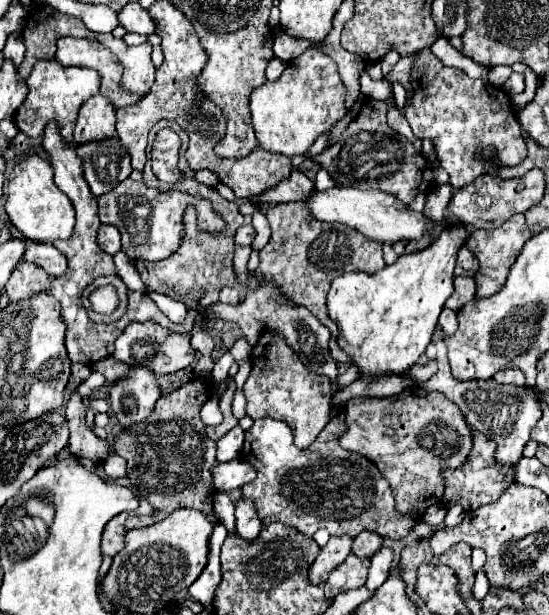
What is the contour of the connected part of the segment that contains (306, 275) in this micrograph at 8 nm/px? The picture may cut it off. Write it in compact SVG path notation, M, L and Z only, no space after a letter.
M282 202L268 208L266 218L272 228L272 236L268 244L260 250L260 262L276 262L276 282L294 300L310 308L310 312L330 330L330 354L336 362L346 362L346 354L338 348L336 336L338 328L328 318L326 312L326 292L330 288L330 280L342 276L346 272L378 272L384 268L382 260L382 244L374 244L374 240L366 240L358 236L352 228L326 224L316 220L306 204L298 202Z

